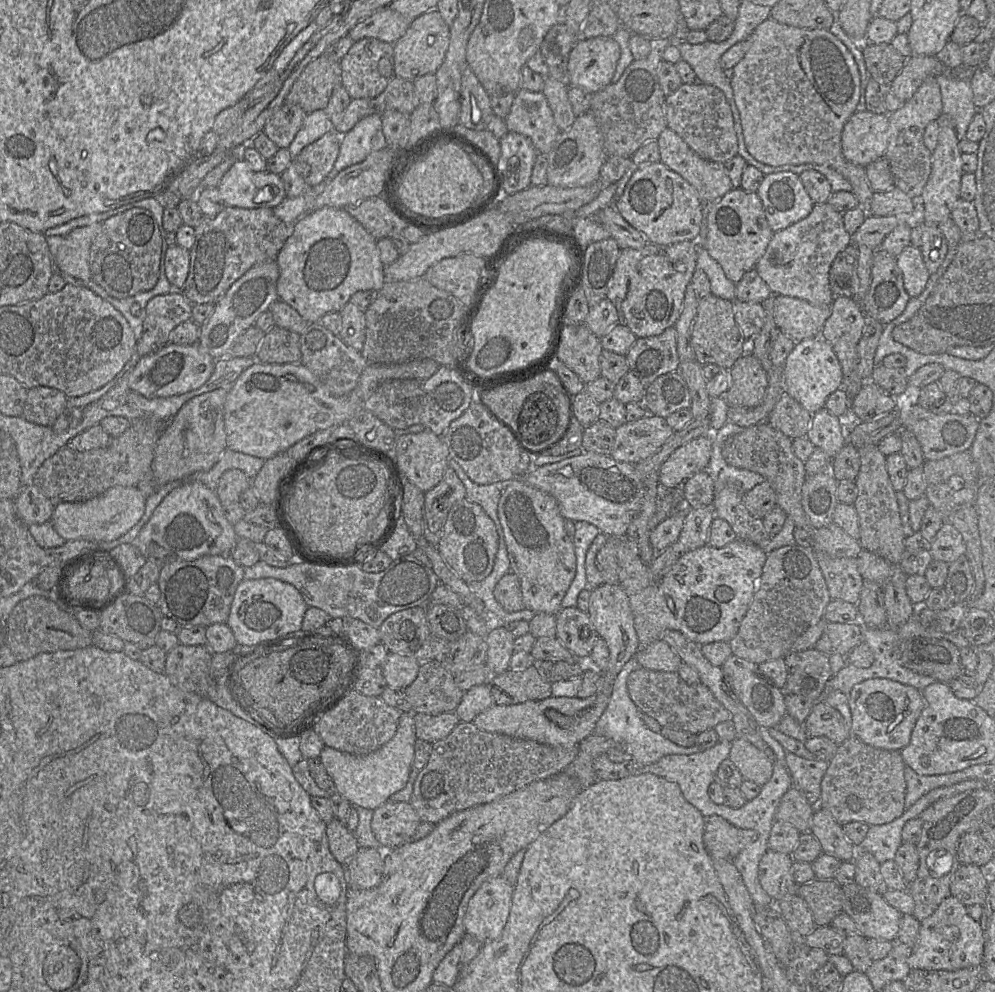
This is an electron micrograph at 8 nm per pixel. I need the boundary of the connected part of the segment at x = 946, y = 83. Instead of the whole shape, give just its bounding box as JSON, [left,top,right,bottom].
[937,73,978,140]

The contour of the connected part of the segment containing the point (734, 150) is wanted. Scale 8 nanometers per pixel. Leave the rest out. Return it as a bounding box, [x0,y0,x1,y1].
[665,83,738,163]

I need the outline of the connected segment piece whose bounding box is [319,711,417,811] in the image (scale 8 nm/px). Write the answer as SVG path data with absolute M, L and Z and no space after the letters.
M402 711L394 736L377 750L366 755L354 755L328 746L321 750L319 760L332 779L336 792L353 806L374 811L387 802L389 796L406 785L417 739L413 714L412 711Z

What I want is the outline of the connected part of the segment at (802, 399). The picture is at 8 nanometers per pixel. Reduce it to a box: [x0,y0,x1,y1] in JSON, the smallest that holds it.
[784,336,844,413]

